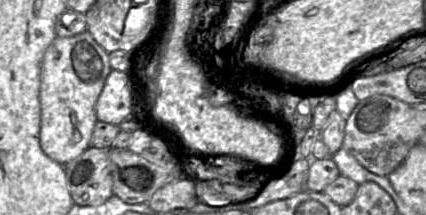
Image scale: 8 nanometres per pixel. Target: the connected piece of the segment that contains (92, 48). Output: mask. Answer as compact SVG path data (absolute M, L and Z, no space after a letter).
M87 30L71 37L56 37L46 49L41 64L39 93L40 145L53 161L65 165L91 146L91 137L98 121L95 105L111 70L109 53Z

